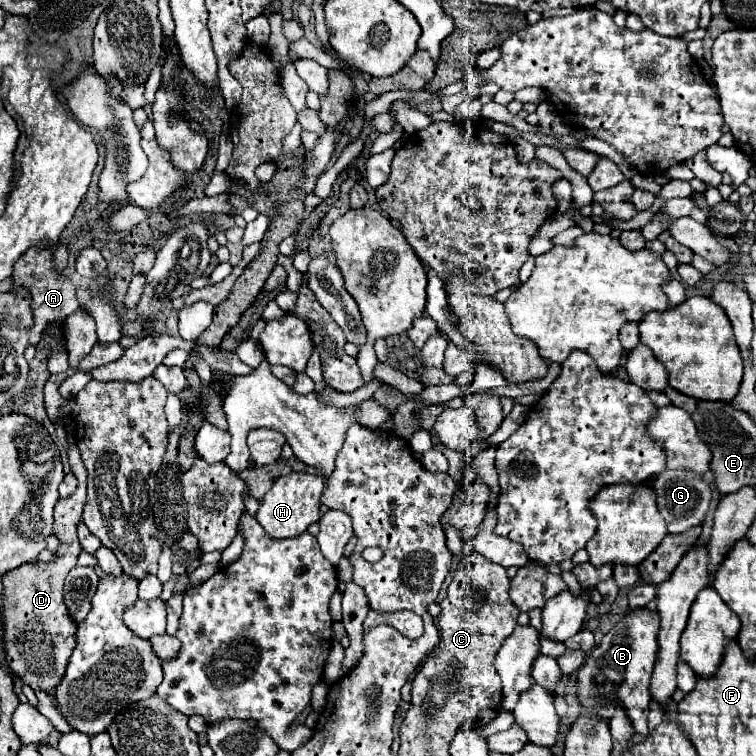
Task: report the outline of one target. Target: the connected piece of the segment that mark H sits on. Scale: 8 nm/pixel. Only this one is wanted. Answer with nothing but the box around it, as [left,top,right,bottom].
[257,472,325,538]

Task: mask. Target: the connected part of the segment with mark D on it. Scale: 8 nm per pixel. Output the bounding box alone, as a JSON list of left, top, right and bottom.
[3,440,87,692]

